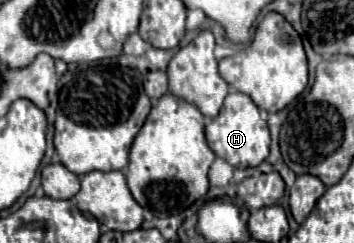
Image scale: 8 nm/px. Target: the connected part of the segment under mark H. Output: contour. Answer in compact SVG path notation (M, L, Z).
M230 92L224 100L220 114L212 118L206 126L206 140L218 158L224 158L228 164L236 168L248 168L258 166L262 160L266 160L270 146L270 130L266 120L260 118L260 112L250 96L242 92Z

